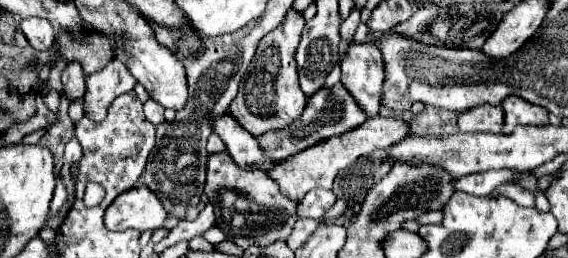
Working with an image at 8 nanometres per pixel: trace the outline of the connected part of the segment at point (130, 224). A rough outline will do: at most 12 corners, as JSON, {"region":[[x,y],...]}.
{"region":[[145,185],[105,211],[109,231],[161,229],[169,213]]}

